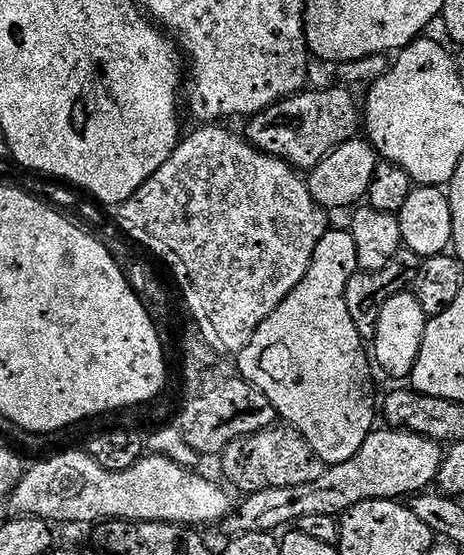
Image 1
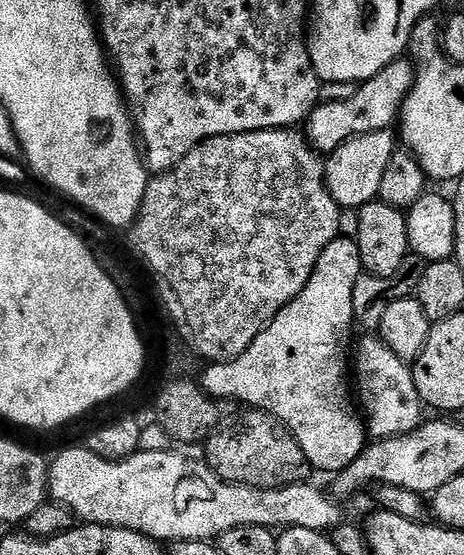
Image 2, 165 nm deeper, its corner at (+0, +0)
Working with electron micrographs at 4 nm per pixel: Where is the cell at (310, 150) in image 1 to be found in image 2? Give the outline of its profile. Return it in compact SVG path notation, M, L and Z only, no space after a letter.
M397 62L388 64L374 78L363 81L355 89L356 92L349 100L332 100L321 103L314 116L320 119L320 144L321 153L330 154L338 146L342 146L350 137L361 136L367 132L383 132L391 129L392 123L401 119L404 103L414 86L418 72L415 67Z

